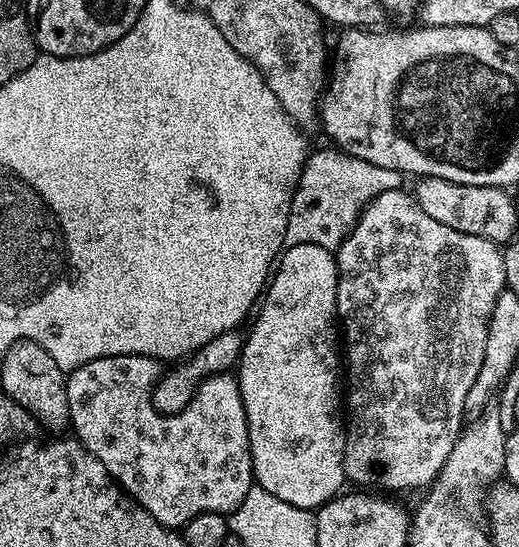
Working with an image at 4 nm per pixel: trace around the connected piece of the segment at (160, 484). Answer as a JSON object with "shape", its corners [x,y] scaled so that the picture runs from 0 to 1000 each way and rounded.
{"shape":[[[276,647],[200,651],[185,658],[170,658],[170,665],[154,665],[154,673],[133,678],[127,693],[131,753],[135,755],[131,771],[137,781],[143,777],[141,799],[158,808],[162,819],[170,819],[170,826],[177,826],[177,834],[185,834],[185,841],[193,841],[193,848],[200,848],[200,856],[208,856],[208,863],[218,870],[220,879],[250,909],[260,910],[285,936],[293,936],[293,943],[301,943],[301,951],[310,962],[347,965],[355,958],[362,958],[362,951],[370,951],[370,943],[385,943],[385,936],[416,936],[441,943],[451,938],[455,929],[462,929],[470,907],[478,907],[482,890],[491,887],[489,850],[482,839],[478,775],[474,773],[474,755],[470,753],[470,739],[457,697],[441,682],[410,684],[405,691],[395,691],[385,702],[385,709],[374,720],[374,729],[362,739],[362,746],[355,746],[345,757],[308,757],[297,744],[289,715],[295,713],[297,704],[303,702],[314,682],[316,669],[306,656],[287,654]]]}

